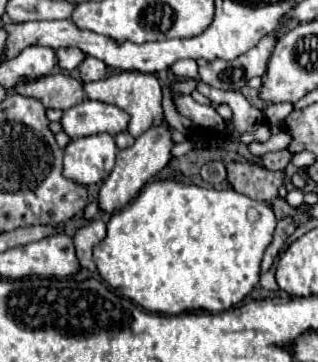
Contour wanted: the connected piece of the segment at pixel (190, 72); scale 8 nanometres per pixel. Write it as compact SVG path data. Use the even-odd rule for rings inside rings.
M192 59L176 61L176 63L170 67L170 71L172 71L176 77L198 81L198 65L196 65L196 61L192 61Z

